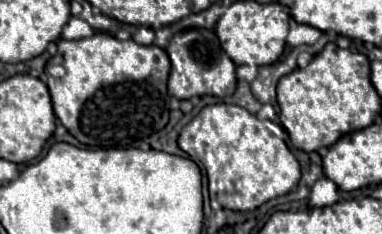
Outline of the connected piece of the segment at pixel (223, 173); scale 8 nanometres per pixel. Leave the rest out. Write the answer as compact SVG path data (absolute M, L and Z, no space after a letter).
M216 103L204 107L182 131L178 145L182 151L186 151L196 163L202 163L206 167L209 183L209 191L212 197L224 207L232 211L250 211L260 207L262 203L276 199L280 195L290 193L290 189L300 179L300 163L292 155L285 142L286 132L284 128L269 120L260 121L256 115L246 111L238 105L228 103Z

